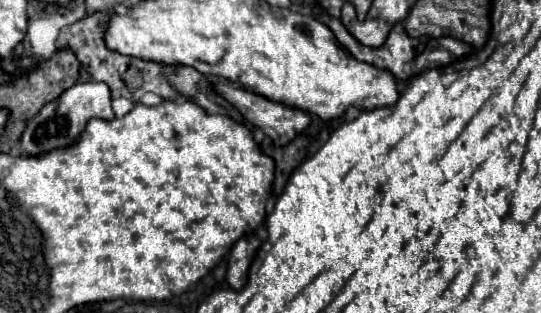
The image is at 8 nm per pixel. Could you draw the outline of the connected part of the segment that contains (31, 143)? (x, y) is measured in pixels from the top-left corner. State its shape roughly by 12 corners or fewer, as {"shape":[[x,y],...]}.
{"shape":[[106,83],[46,103],[22,133],[22,155],[66,147],[88,119],[112,119]]}

